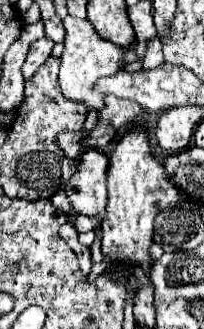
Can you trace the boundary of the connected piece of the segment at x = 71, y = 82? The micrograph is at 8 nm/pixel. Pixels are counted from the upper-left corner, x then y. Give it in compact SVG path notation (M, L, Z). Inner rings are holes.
M65 17L63 27L65 27L65 41L63 41L65 49L61 55L61 71L59 71L59 83L61 83L63 95L71 101L79 101L79 103L87 105L89 109L101 109L103 107L103 95L93 91L91 85L99 77L115 75L119 71L121 59L123 59L123 49L101 39L87 19Z

